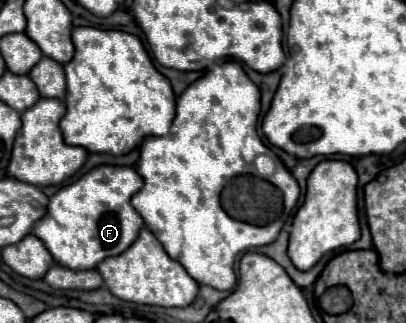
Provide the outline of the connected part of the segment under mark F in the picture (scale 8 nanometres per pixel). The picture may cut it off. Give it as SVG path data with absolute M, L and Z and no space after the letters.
M97 166L85 176L81 176L75 184L63 186L47 206L45 218L41 218L33 234L45 242L45 248L53 254L53 260L59 266L65 266L69 270L93 270L99 262L111 256L119 256L125 252L139 236L139 230L143 228L143 218L133 210L131 196L141 190L141 176L131 166Z

